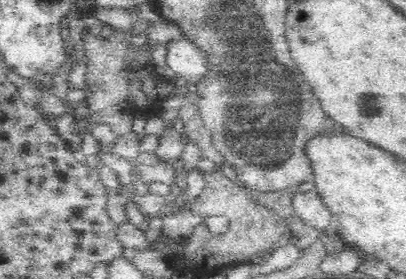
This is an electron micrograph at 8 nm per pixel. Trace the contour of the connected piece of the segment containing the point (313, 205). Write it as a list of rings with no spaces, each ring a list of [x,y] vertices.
[[[296,188],[291,204],[294,208],[294,217],[299,218],[300,222],[323,230],[323,232],[334,219],[316,189],[301,192]]]

